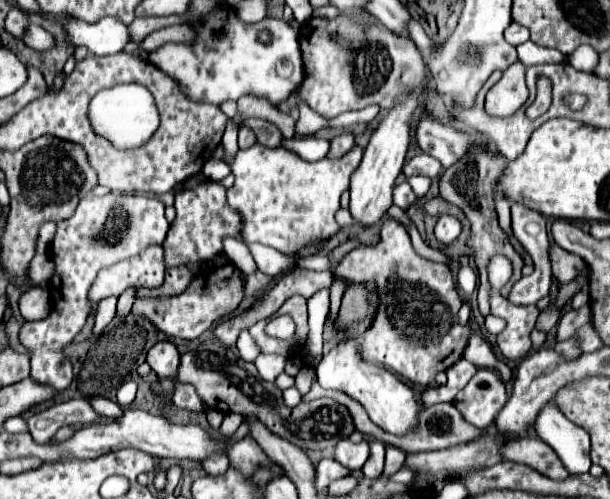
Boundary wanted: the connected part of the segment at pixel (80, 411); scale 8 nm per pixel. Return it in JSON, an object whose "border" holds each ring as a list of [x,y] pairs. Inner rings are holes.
{"border":[[[87,398],[81,400],[67,400],[59,402],[43,412],[37,412],[27,418],[29,434],[35,442],[43,444],[47,442],[61,426],[65,424],[89,424],[97,418],[97,414],[91,410]]]}

